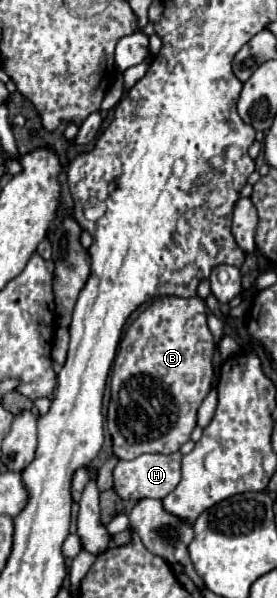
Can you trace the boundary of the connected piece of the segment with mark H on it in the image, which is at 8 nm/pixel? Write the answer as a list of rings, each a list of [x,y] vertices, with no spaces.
[[[181,453],[171,455],[143,454],[131,461],[119,460],[113,471],[113,488],[123,499],[136,499],[151,497],[163,499],[179,483],[181,479]]]

